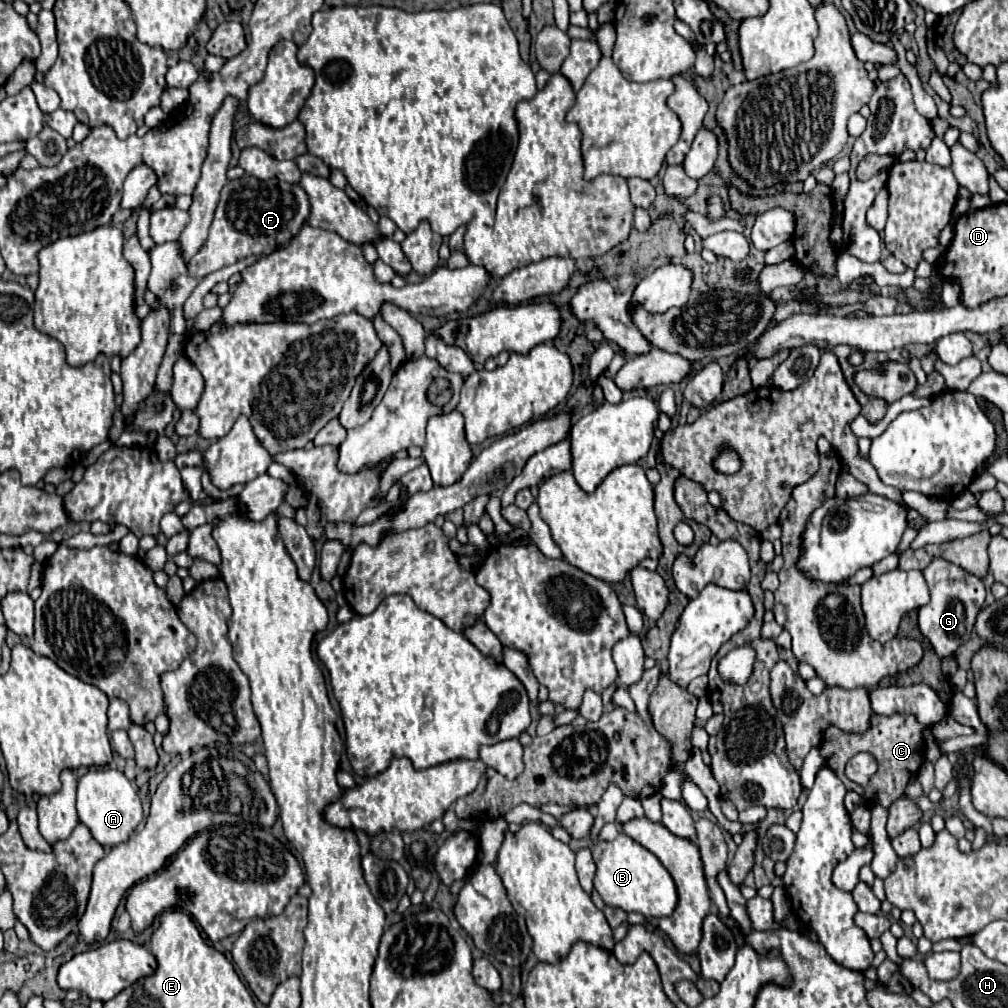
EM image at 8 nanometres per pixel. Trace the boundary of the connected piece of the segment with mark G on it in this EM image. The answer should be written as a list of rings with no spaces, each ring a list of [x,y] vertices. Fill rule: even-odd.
[[[934,558],[922,570],[922,574],[930,588],[930,602],[920,608],[918,624],[920,624],[922,634],[930,640],[936,654],[940,658],[948,658],[952,652],[960,648],[960,644],[964,644],[970,638],[976,616],[982,610],[982,604],[986,598],[986,588],[984,588],[982,578],[978,578],[976,574],[944,558]]]

